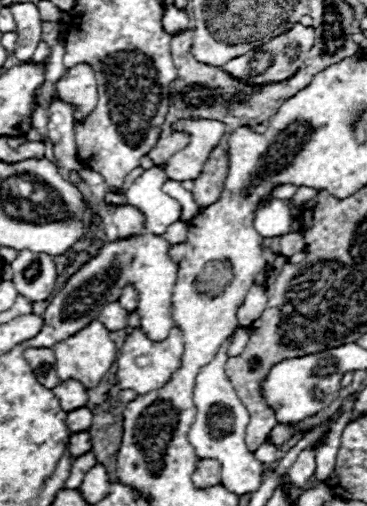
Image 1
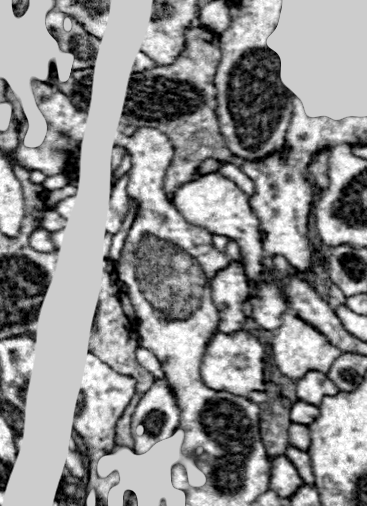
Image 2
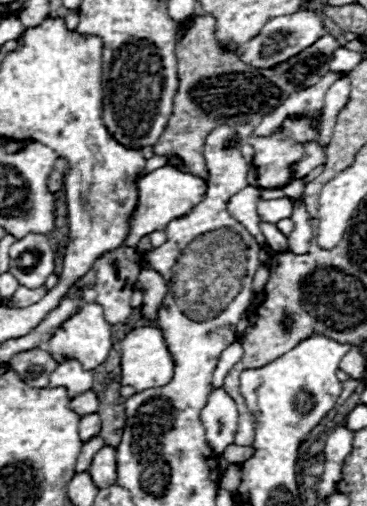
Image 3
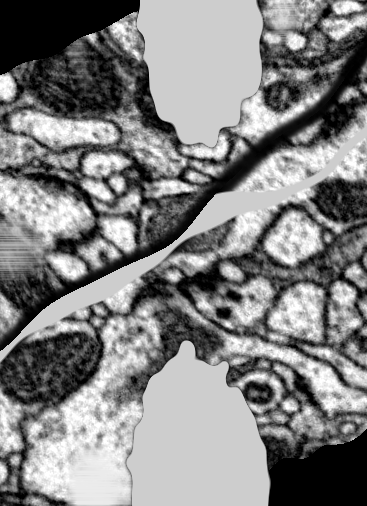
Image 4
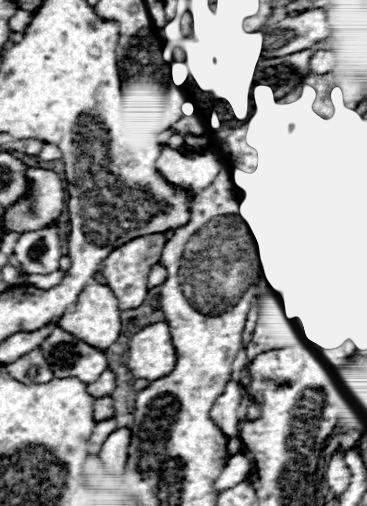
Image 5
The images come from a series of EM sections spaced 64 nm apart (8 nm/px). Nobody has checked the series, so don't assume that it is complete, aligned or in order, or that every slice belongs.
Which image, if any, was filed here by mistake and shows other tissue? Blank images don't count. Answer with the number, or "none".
none

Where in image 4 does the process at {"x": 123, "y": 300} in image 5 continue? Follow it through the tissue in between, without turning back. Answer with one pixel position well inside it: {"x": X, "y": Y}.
{"x": 235, "y": 308}

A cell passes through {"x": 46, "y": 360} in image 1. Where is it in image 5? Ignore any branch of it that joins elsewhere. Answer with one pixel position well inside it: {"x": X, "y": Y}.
{"x": 31, "y": 370}

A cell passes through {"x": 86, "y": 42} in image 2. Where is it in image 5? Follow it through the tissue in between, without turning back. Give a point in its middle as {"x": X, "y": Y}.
{"x": 295, "y": 33}

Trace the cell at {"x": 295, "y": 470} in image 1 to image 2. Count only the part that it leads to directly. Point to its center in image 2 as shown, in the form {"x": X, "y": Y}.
{"x": 73, "y": 462}

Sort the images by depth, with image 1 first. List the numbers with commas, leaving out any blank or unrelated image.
1, 2, 3, 4, 5

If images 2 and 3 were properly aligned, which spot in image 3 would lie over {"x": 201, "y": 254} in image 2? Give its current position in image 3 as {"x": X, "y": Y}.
{"x": 178, "y": 251}

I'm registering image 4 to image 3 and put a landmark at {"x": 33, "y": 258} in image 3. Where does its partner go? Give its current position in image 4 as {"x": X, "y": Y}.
{"x": 257, "y": 389}

